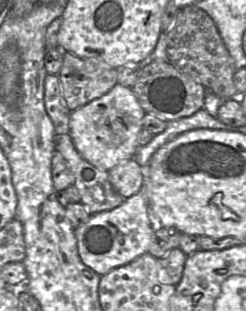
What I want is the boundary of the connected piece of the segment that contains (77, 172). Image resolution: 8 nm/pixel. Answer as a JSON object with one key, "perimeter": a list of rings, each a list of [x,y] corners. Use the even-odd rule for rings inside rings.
{"perimeter":[[[56,134],[55,146],[56,152],[62,155],[74,175],[73,185],[80,194],[81,203],[91,215],[112,210],[123,203],[125,198],[113,188],[109,173],[83,159],[69,134]]]}

